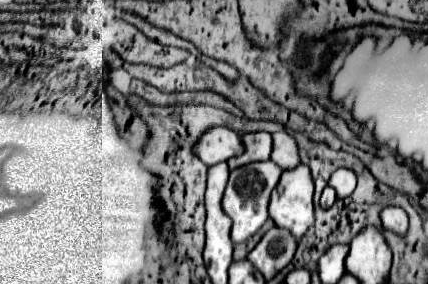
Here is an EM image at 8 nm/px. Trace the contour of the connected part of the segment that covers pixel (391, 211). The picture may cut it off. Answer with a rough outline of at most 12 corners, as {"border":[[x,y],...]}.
{"border":[[399,206],[381,210],[385,230],[405,234],[409,228],[407,212]]}

